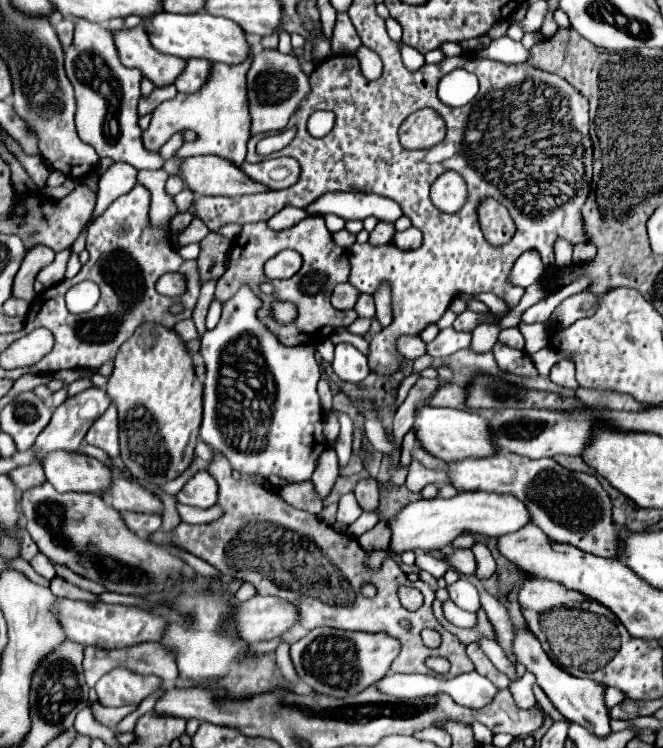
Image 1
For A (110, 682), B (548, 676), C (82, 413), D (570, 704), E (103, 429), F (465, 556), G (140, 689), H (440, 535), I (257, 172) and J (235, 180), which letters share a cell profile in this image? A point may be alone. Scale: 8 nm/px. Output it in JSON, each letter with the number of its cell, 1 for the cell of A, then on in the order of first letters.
{"A":1,"B":2,"C":3,"D":2,"E":4,"F":5,"G":1,"H":6,"I":7,"J":8}

